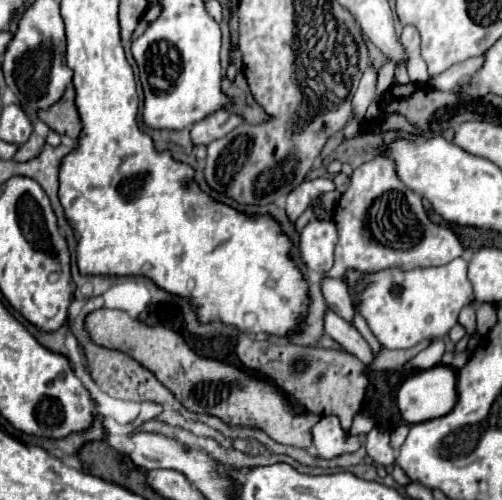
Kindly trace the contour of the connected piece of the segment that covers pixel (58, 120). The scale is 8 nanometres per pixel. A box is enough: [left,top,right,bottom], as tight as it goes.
[38,86,82,138]

